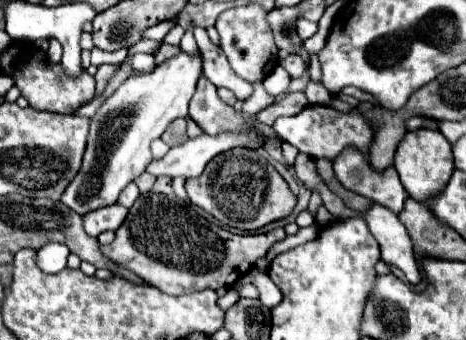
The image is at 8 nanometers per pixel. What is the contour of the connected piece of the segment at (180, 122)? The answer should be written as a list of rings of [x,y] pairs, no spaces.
[[[177,118],[169,124],[169,128],[163,132],[163,142],[167,142],[169,146],[177,146],[183,144],[187,140],[187,132],[185,132],[185,118]]]

